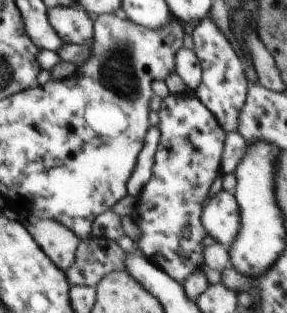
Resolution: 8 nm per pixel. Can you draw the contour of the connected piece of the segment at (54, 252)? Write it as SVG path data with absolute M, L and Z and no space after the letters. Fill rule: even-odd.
M28 217L24 221L24 227L30 231L34 241L58 269L64 272L74 263L81 239L74 235L74 231L70 231L70 228L64 227L56 219L42 217Z

